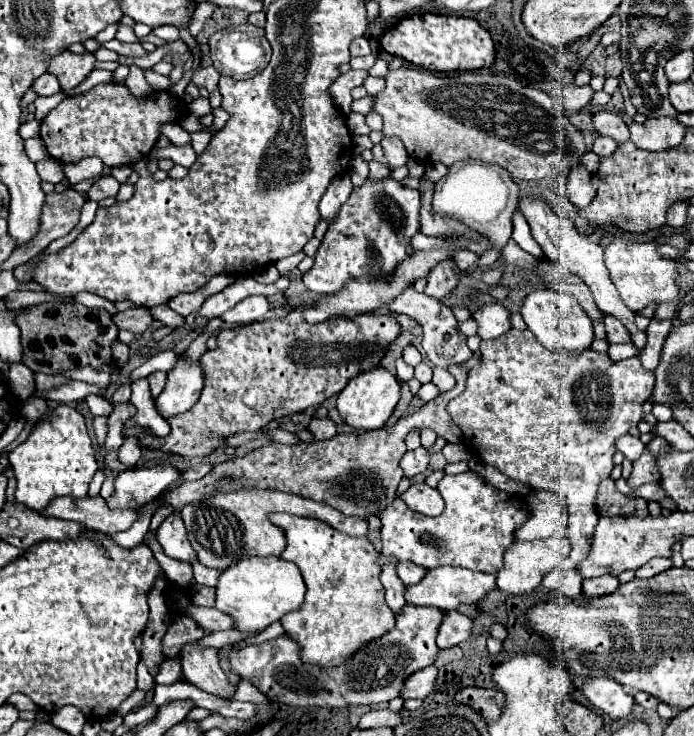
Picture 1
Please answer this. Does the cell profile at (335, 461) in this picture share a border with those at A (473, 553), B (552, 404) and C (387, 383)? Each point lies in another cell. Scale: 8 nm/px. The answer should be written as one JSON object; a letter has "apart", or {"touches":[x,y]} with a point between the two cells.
{"A":{"touches":[386,504]},"B":{"touches":[454,398]},"C":{"touches":[369,430]}}

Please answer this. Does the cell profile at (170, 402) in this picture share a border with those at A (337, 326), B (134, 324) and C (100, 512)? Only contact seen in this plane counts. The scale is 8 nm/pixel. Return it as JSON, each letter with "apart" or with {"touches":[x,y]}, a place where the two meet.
{"A":{"touches":[199,395]},"B":"apart","C":"apart"}

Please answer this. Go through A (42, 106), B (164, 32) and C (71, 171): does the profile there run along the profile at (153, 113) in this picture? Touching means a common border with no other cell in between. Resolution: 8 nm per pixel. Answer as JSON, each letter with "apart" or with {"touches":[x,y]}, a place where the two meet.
{"A":{"touches":[51,110]},"B":"apart","C":{"touches":[87,157]}}

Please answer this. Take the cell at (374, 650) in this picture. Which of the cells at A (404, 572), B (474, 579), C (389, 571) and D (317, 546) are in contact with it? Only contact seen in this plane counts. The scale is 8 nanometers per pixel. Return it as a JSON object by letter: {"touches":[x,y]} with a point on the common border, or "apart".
{"A":"apart","B":{"touches":[427,605]},"C":{"touches":[401,608]},"D":{"touches":[346,656]}}

